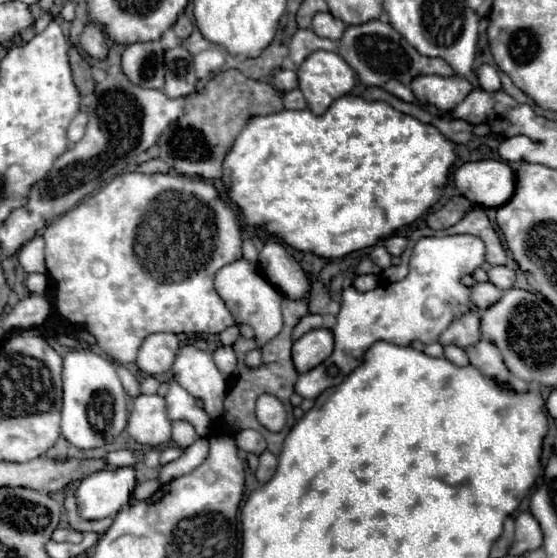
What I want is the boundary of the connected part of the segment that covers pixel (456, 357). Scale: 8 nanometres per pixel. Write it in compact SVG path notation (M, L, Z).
M445 345L445 347L443 347L443 353L445 353L445 357L447 357L451 363L455 363L455 365L467 365L467 363L469 363L469 359L467 359L467 355L463 355L463 349L461 349L461 347Z

